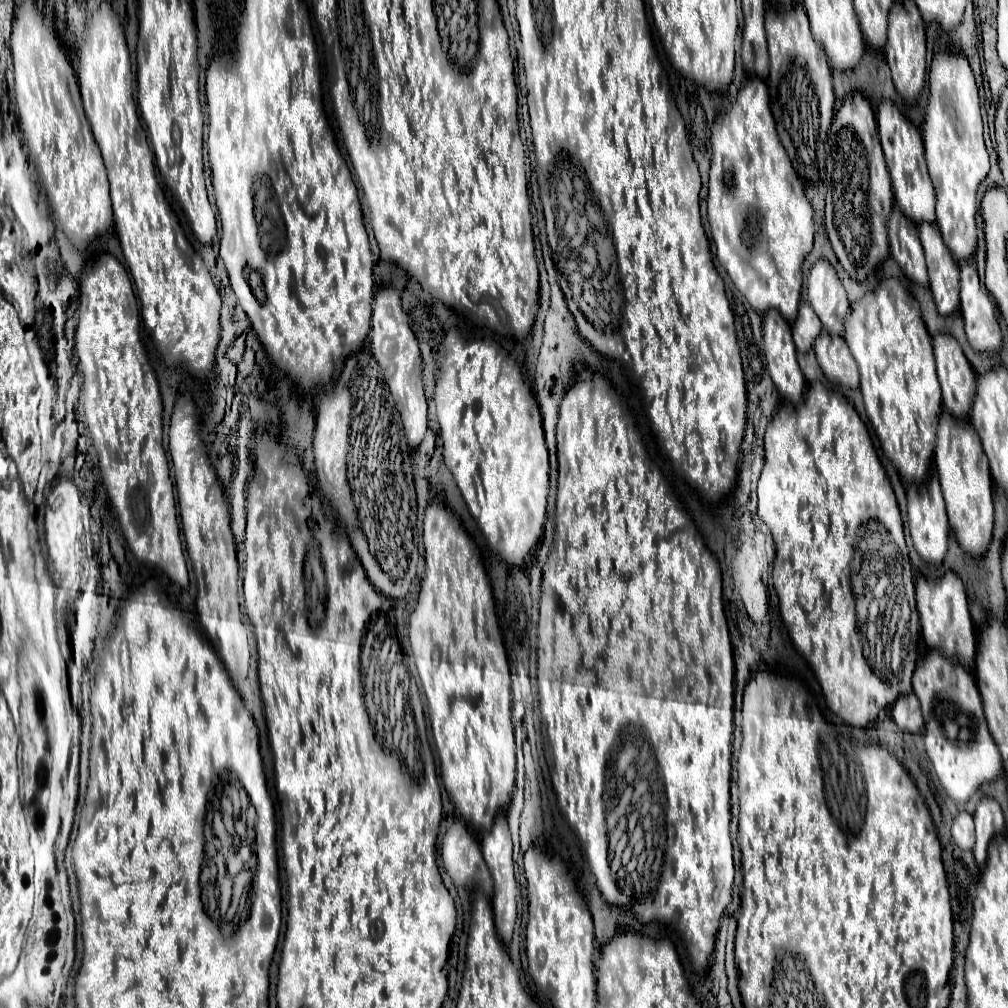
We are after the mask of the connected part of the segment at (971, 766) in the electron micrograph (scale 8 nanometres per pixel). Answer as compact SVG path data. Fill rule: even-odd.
M928 652L914 670L912 686L922 704L922 716L926 722L924 744L928 758L946 794L954 802L964 804L984 782L996 780L1002 772L998 746L986 728L974 676L958 662L950 662L936 652Z

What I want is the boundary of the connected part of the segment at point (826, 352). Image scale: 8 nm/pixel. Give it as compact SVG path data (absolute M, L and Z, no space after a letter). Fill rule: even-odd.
M822 332L814 340L814 352L824 376L830 382L846 388L858 388L858 366L844 338Z

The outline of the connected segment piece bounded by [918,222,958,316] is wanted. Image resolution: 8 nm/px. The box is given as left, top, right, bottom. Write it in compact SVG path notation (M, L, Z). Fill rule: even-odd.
M922 222L918 230L928 264L930 292L934 296L938 314L948 316L958 310L958 264L946 250L946 244L942 242L942 236L934 224Z

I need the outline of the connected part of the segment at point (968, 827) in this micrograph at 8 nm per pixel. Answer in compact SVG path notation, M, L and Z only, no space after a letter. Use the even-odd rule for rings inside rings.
M960 812L952 822L952 840L962 850L974 848L974 820L972 814Z

